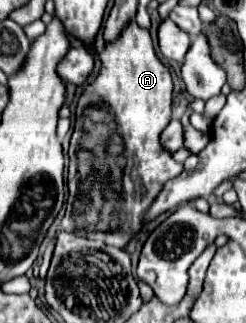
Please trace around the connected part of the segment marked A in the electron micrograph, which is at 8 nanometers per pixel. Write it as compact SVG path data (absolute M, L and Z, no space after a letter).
M132 21L120 39L106 45L100 53L102 69L78 99L76 125L70 139L70 167L68 167L68 205L62 219L62 229L76 235L102 241L124 249L144 225L144 215L158 197L164 183L182 173L182 163L172 159L172 153L162 147L160 133L172 119L172 77L168 67L156 57L150 33Z

